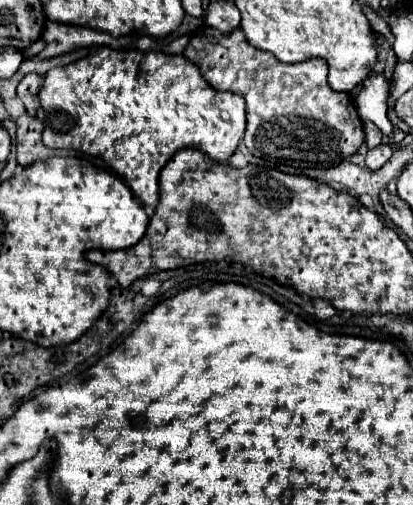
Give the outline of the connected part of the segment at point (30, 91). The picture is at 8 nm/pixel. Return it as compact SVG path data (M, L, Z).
M31 72L31 74L27 74L27 76L19 82L19 86L17 86L17 96L23 100L27 112L33 114L33 116L37 114L37 108L39 108L37 92L39 92L39 88L41 88L41 82L43 82L43 76Z

